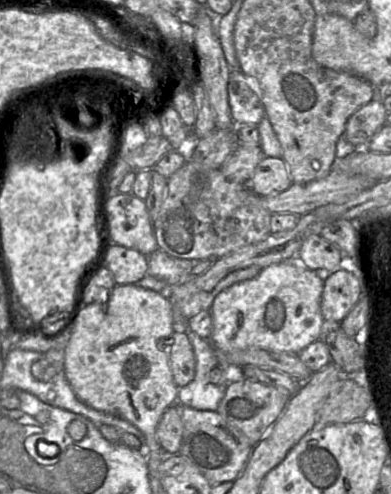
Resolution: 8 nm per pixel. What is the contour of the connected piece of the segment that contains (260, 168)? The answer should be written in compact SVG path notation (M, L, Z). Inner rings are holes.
M265 156L255 168L248 187L261 197L277 195L293 183L282 158Z

